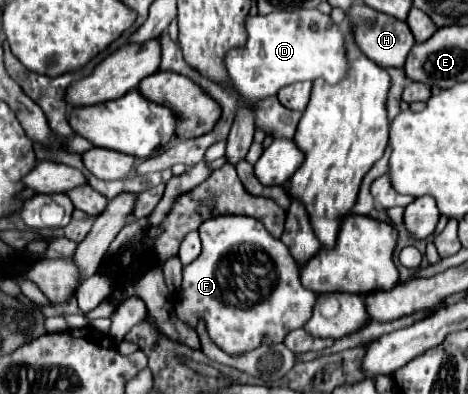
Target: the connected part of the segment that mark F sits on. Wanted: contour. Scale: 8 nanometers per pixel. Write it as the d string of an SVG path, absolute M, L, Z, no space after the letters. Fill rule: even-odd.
M217 216L199 228L203 250L197 260L183 268L183 284L181 296L175 304L175 312L179 318L195 326L197 318L205 318L207 332L211 340L227 354L249 352L259 346L271 346L283 342L285 334L295 328L301 328L307 318L311 318L311 310L315 306L317 294L303 288L299 280L299 264L291 256L289 248L281 244L281 240L267 234L265 226L249 216Z

